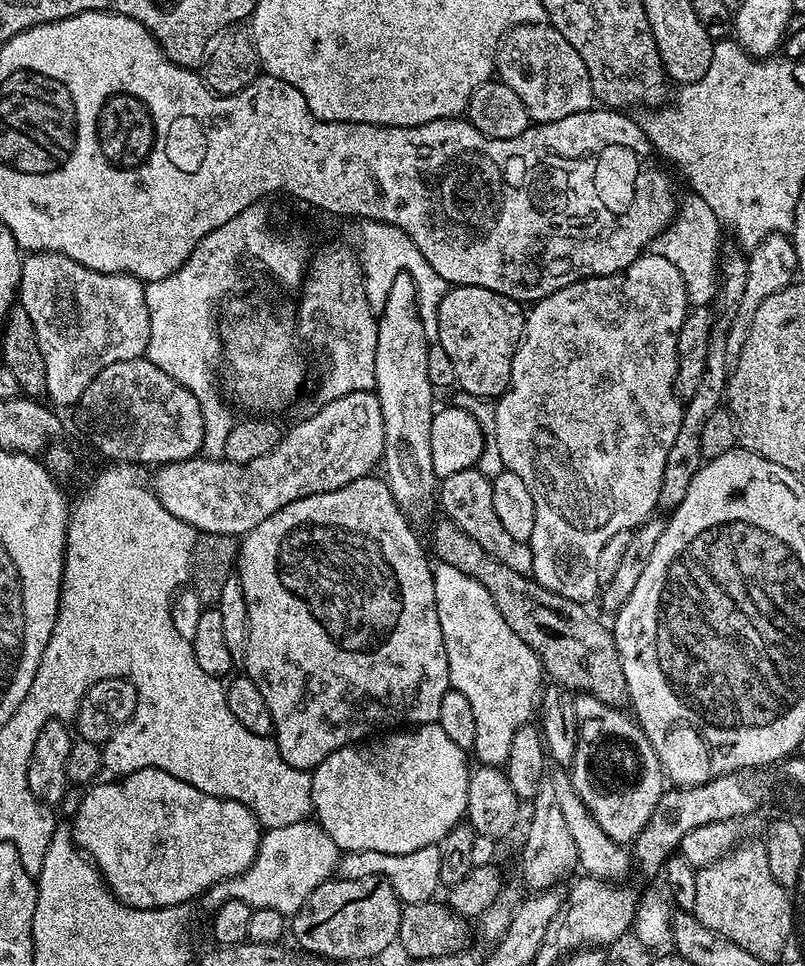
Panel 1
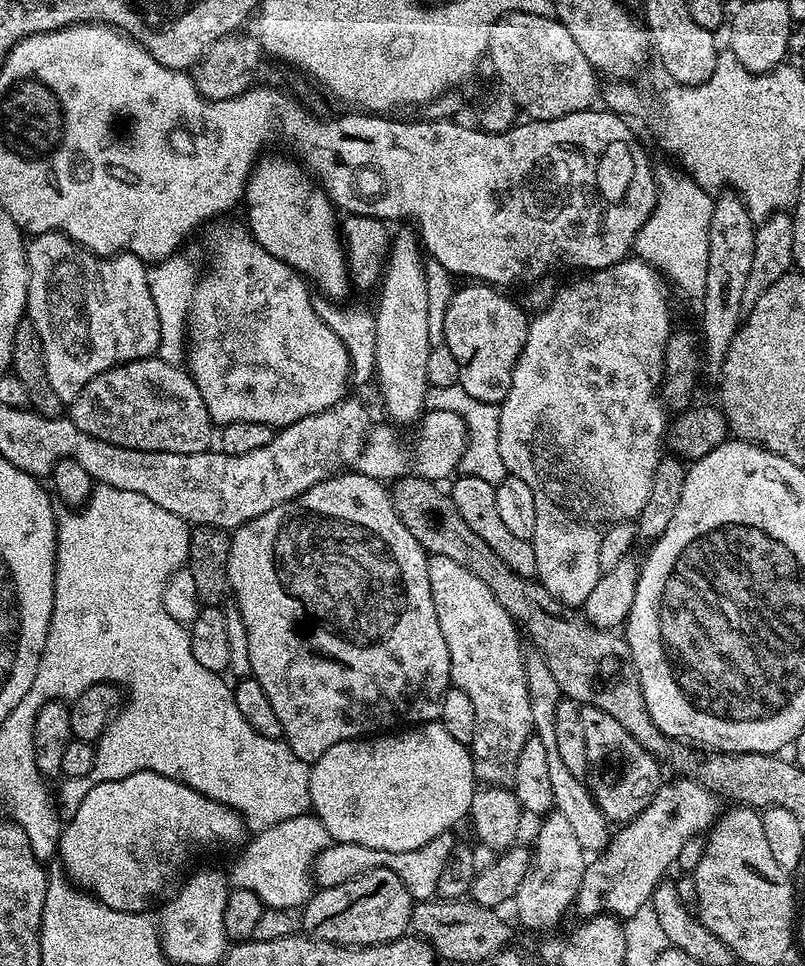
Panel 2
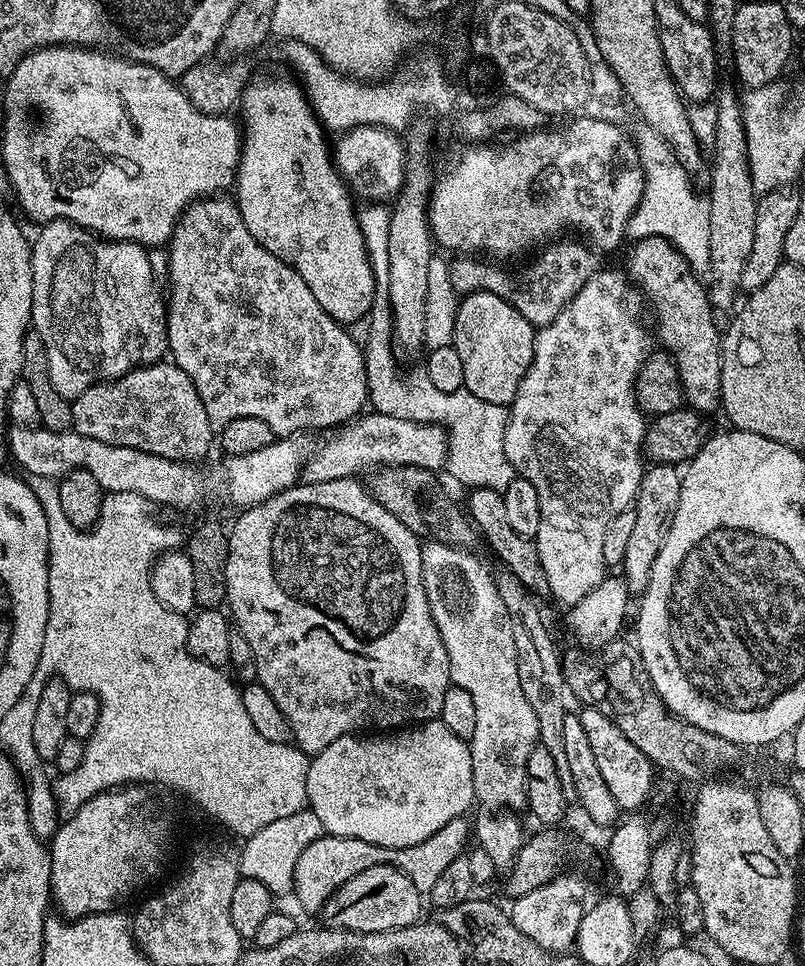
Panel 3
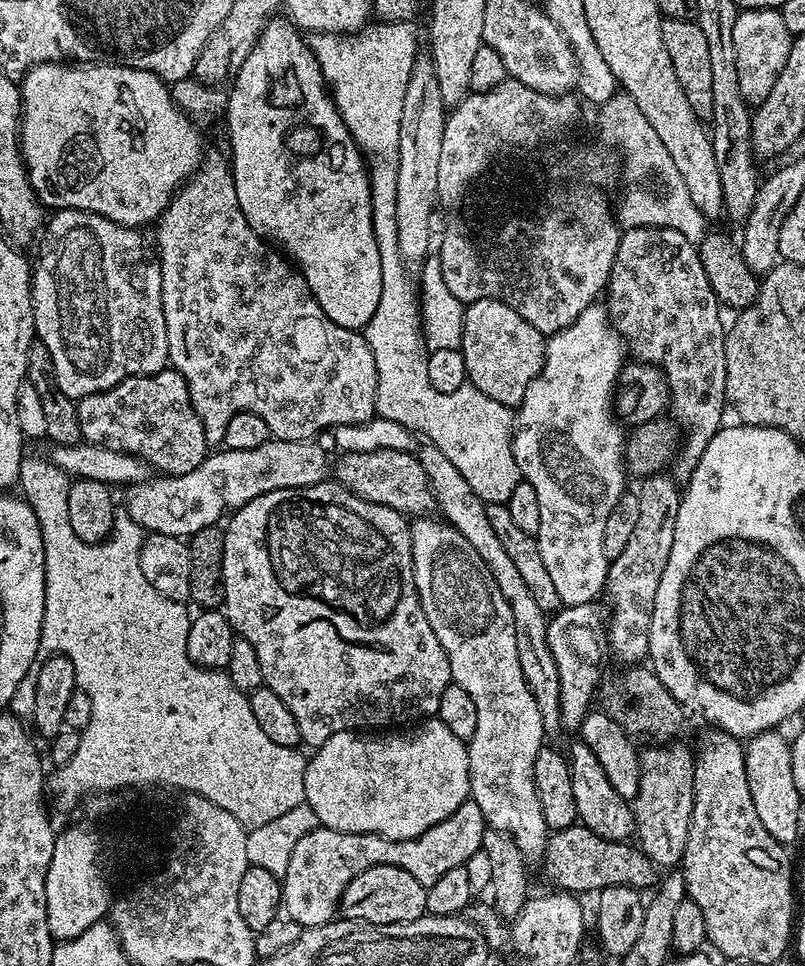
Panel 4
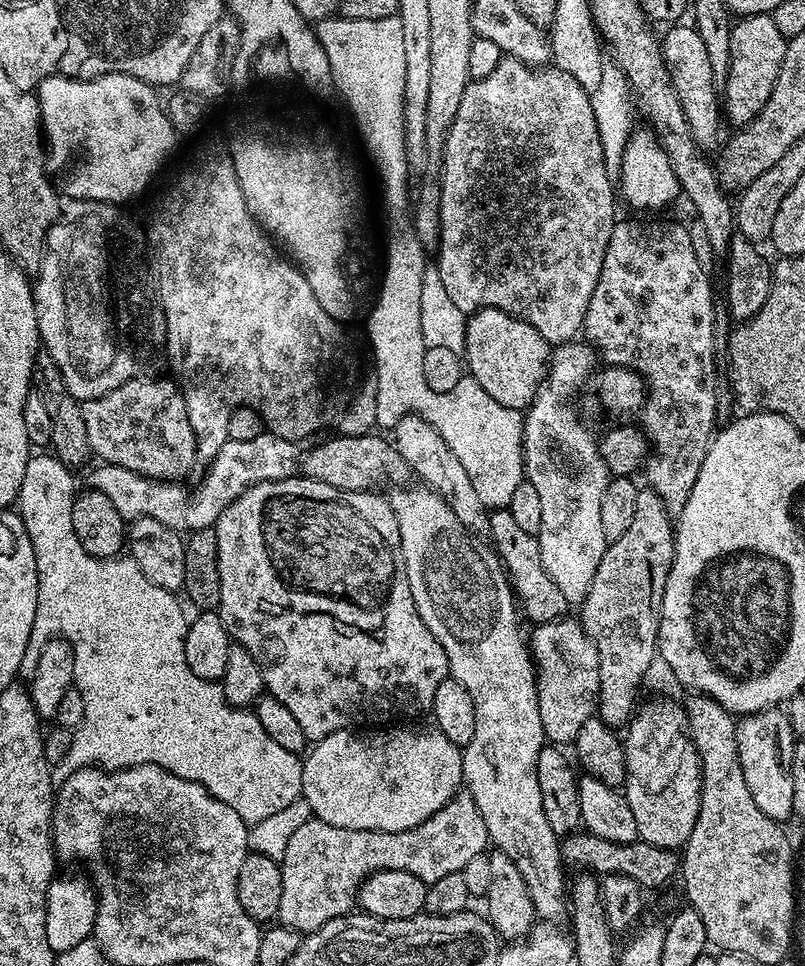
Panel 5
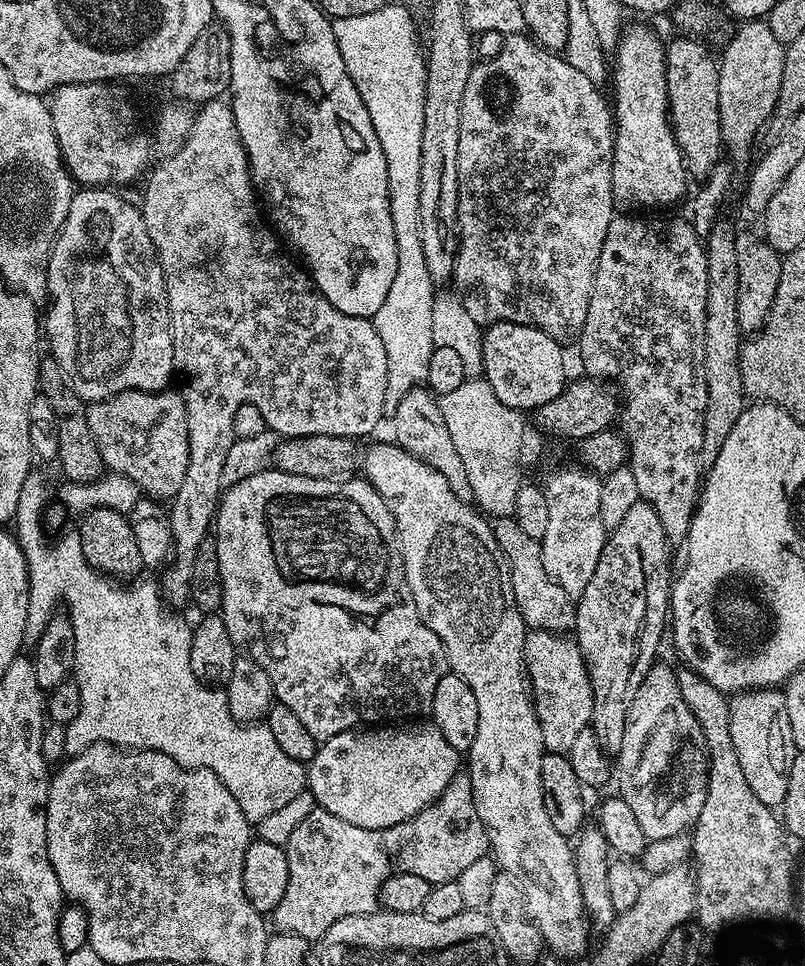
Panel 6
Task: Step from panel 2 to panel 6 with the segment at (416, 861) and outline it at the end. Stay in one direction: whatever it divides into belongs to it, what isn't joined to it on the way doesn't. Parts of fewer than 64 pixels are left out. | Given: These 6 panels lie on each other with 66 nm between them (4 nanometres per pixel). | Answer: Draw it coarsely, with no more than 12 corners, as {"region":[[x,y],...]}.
{"region":[[453,777],[382,830],[316,807],[270,913],[316,942],[377,911],[393,872],[457,880],[489,851],[472,783]]}

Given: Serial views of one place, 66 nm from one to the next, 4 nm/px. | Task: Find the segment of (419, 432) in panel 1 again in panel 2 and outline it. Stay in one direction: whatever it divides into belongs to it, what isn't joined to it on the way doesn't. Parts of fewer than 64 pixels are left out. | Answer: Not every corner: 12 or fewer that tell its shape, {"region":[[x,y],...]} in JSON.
{"region":[[391,237],[374,378],[387,419],[412,426],[430,393],[426,260]]}

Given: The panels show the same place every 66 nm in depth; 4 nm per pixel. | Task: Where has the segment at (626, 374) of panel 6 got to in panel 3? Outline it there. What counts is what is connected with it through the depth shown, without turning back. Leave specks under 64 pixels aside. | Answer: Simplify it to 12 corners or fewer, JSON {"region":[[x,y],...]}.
{"region":[[661,239],[626,275],[656,315],[687,407],[720,408],[722,332],[705,281]]}

